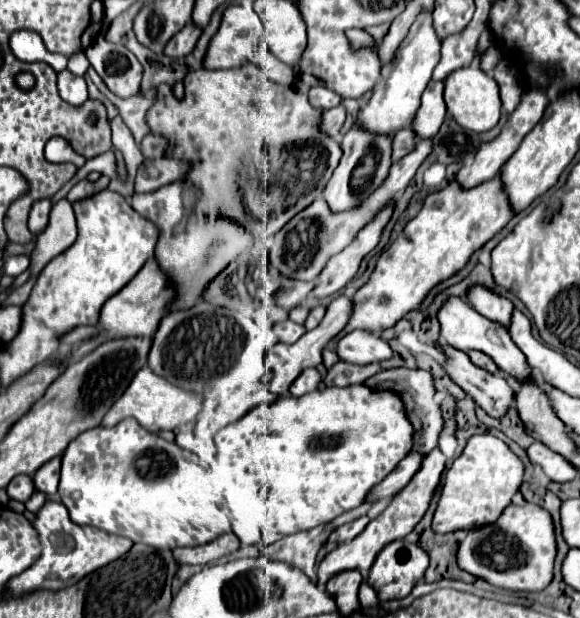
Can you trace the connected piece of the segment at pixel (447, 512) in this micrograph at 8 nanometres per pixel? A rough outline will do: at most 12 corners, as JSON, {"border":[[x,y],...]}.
{"border":[[472,436],[446,472],[432,530],[492,524],[524,478],[496,436]]}

